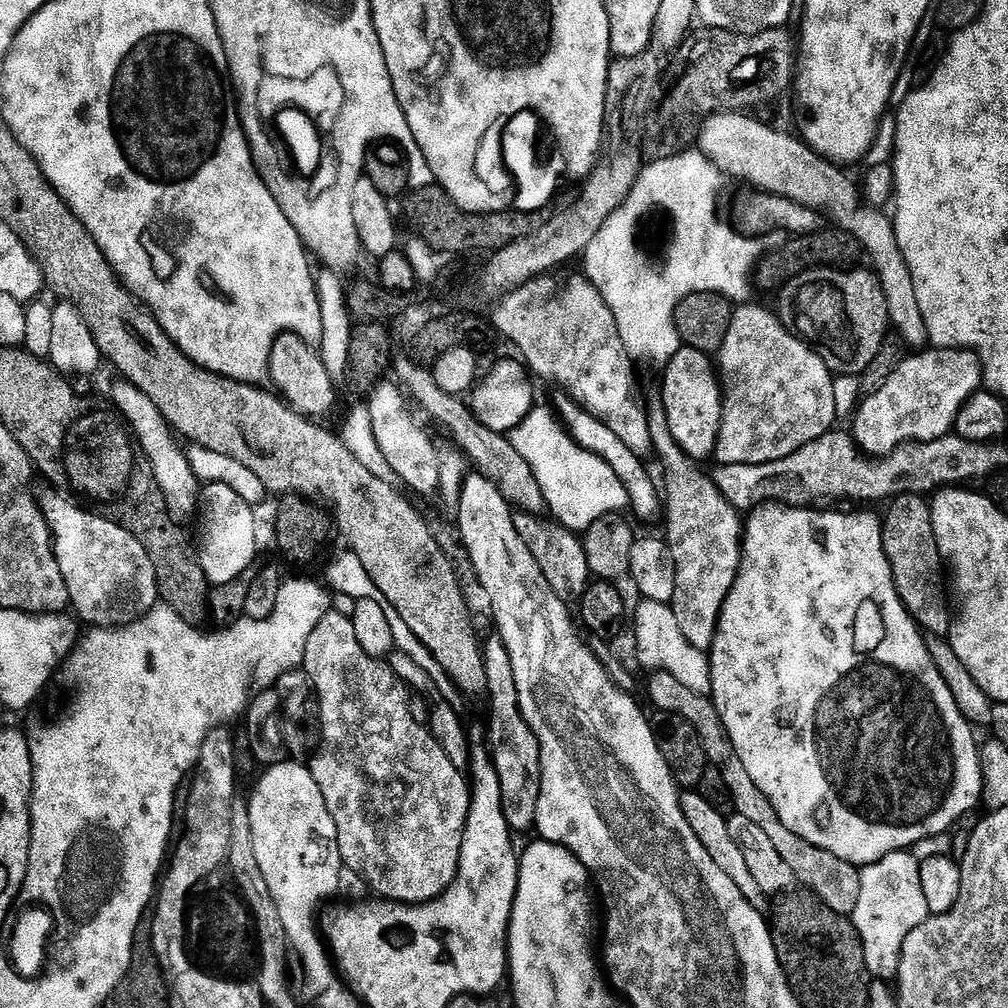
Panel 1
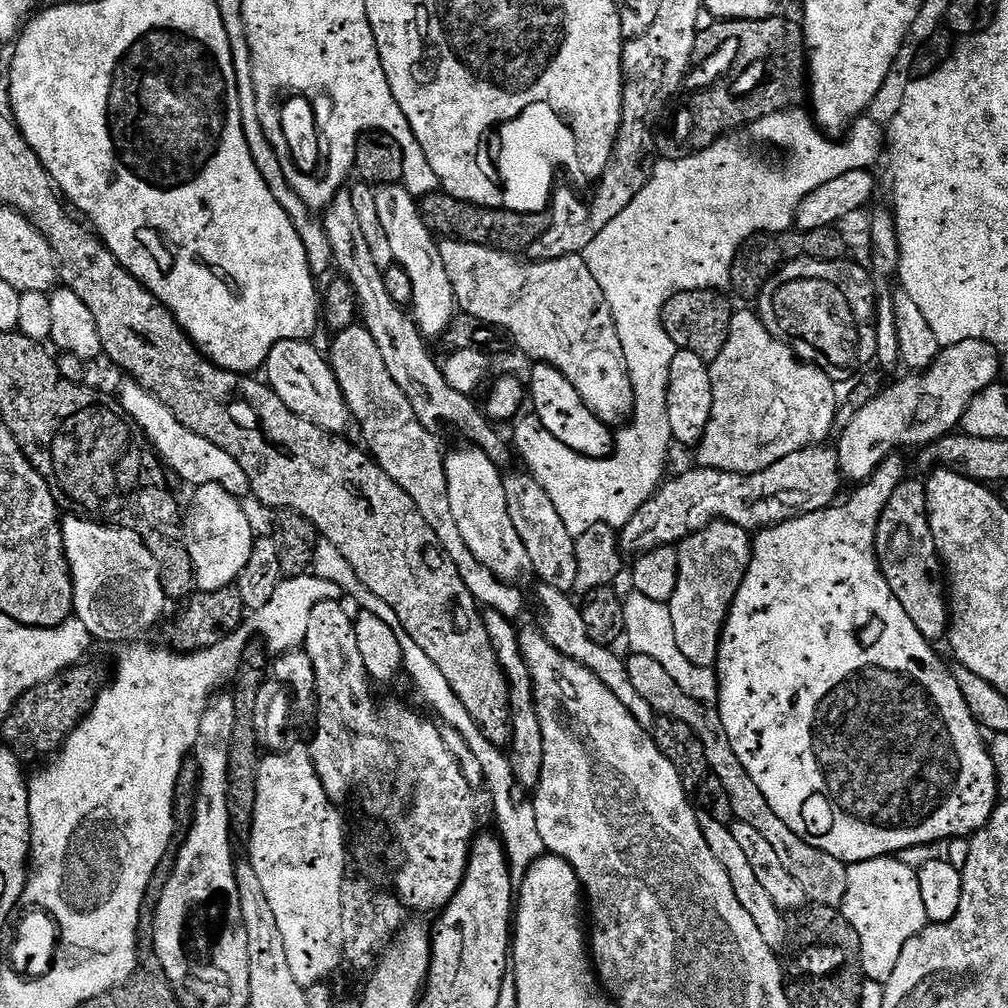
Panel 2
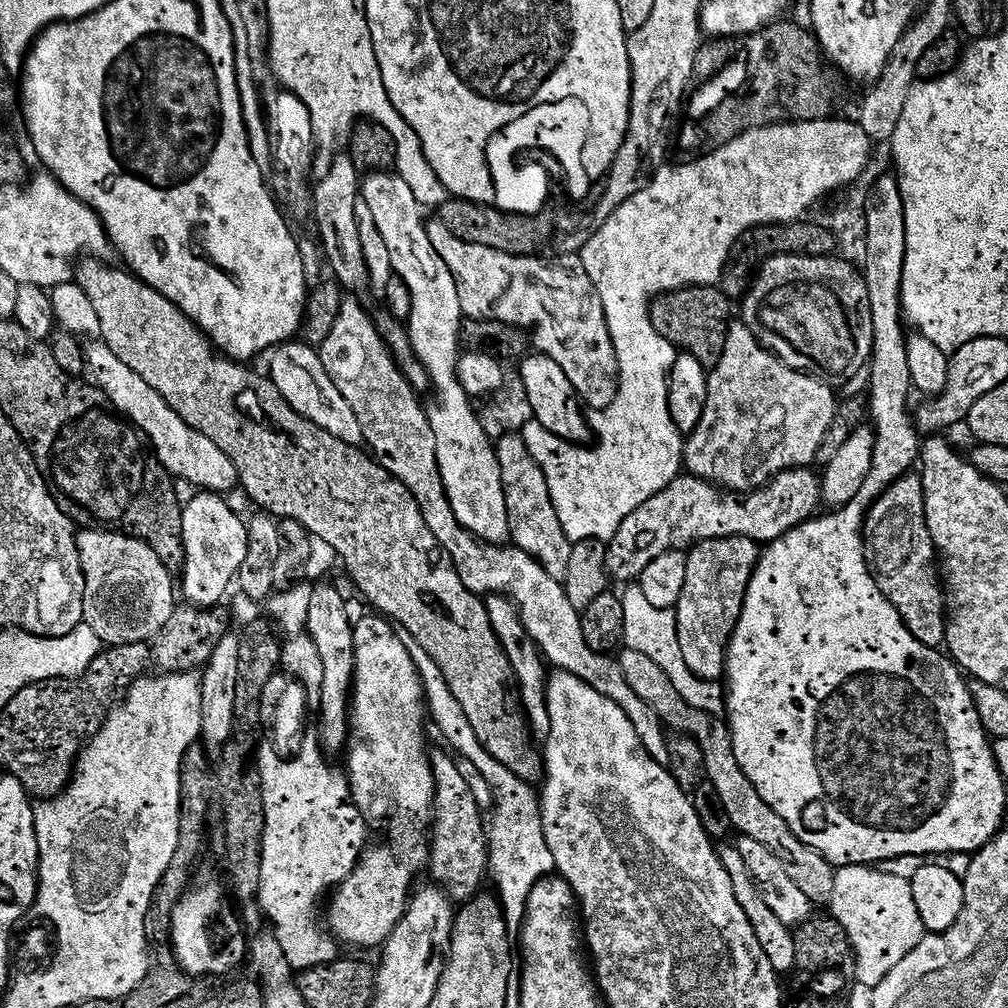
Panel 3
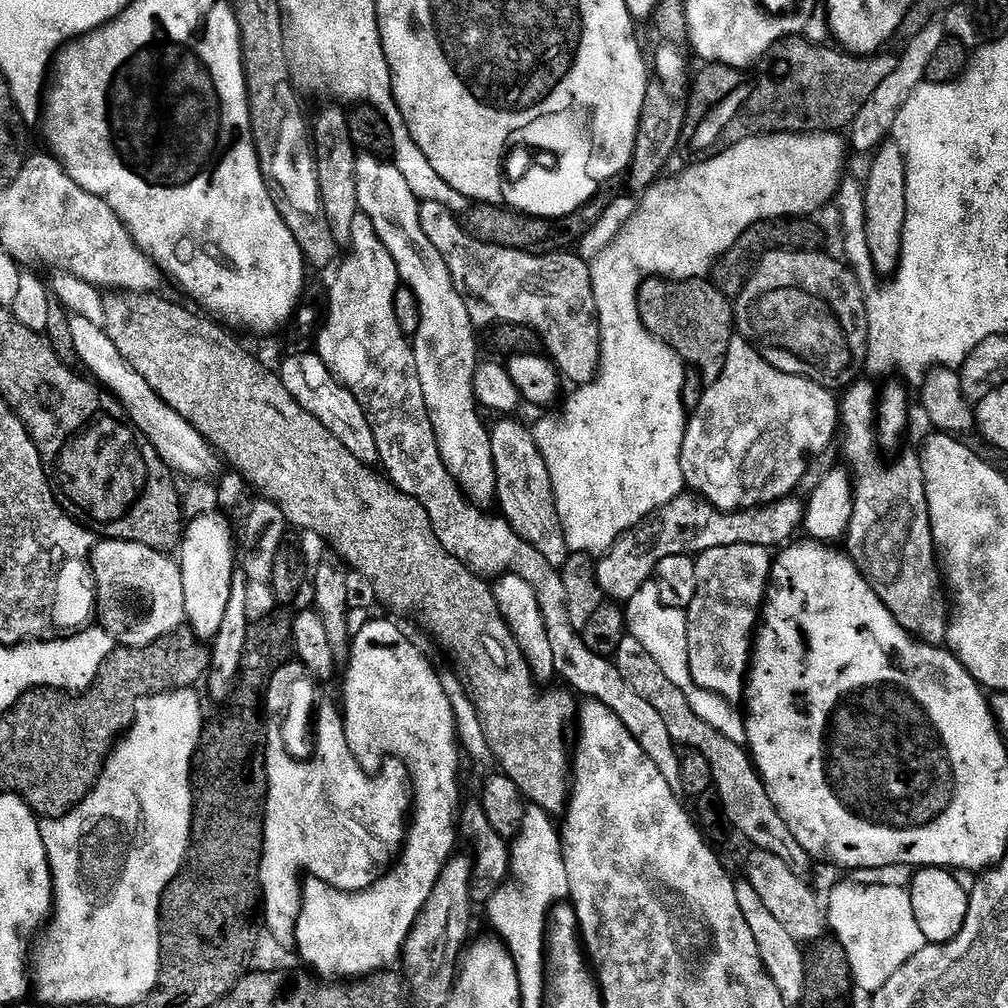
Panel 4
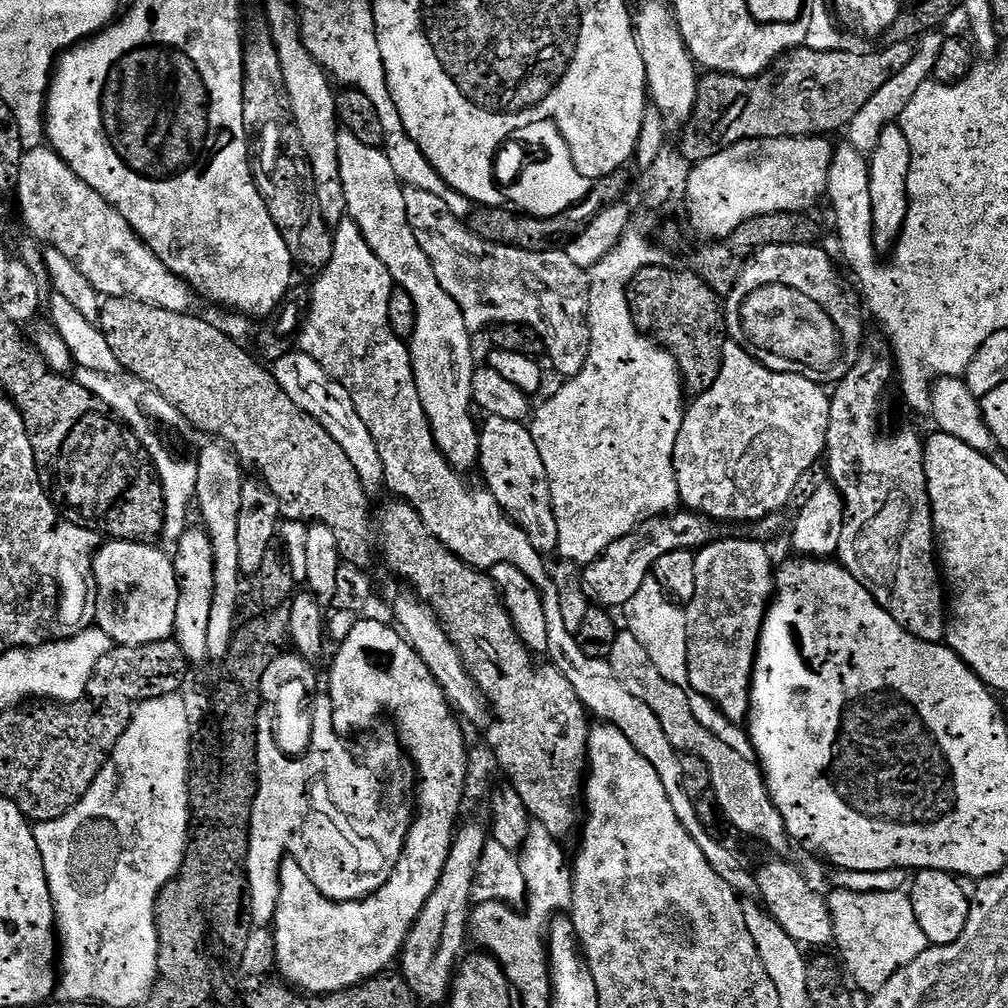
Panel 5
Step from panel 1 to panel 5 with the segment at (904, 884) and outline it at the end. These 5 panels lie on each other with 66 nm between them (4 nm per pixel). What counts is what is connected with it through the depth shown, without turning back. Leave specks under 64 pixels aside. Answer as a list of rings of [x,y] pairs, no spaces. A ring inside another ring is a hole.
[[[832,890],[832,893],[827,893],[826,899],[828,901],[828,909],[833,918],[834,944],[840,947],[841,957],[839,956],[839,959],[842,961],[843,967],[846,969],[850,980],[850,975],[852,975],[853,982],[860,987],[857,989],[859,989],[861,993],[875,994],[882,986],[886,986],[886,982],[890,982],[890,978],[894,978],[894,974],[898,970],[902,970],[907,964],[914,962],[914,958],[918,958],[930,946],[926,934],[922,934],[922,926],[918,926],[918,918],[914,918],[914,906],[912,905],[911,895],[905,894],[903,891],[885,894],[882,892],[841,892],[839,890]]]

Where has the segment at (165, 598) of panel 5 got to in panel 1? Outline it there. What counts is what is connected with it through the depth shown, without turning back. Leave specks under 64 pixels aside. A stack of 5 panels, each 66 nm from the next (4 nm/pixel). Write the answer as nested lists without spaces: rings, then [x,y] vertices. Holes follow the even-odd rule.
[[[48,496],[42,500],[44,517],[52,532],[52,549],[58,562],[58,570],[62,570],[62,578],[66,578],[71,607],[76,607],[75,615],[85,625],[94,628],[118,628],[121,624],[131,624],[137,617],[146,615],[158,602],[154,566],[142,542],[138,542],[138,538],[129,534],[121,524],[107,515],[87,512],[75,504],[75,499],[72,500],[67,500],[64,496]]]

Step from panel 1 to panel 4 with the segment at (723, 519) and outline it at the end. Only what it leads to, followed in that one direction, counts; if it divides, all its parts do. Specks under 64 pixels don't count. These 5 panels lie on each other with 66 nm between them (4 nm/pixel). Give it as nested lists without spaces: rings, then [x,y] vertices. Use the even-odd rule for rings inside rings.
[[[718,546],[695,557],[696,593],[686,609],[686,642],[690,650],[690,674],[702,690],[710,690],[726,698],[733,706],[741,703],[746,692],[746,675],[754,647],[754,633],[758,628],[758,611],[761,609],[767,584],[772,574],[774,556],[762,546]]]

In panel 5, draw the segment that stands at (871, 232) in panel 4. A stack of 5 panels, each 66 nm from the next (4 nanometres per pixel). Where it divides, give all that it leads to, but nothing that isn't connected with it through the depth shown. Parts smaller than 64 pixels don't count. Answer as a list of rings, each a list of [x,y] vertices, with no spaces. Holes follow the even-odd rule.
[[[899,123],[882,130],[878,144],[867,161],[869,174],[870,214],[872,215],[873,246],[877,250],[895,249],[908,213],[908,175],[910,174],[910,144],[906,142]]]

